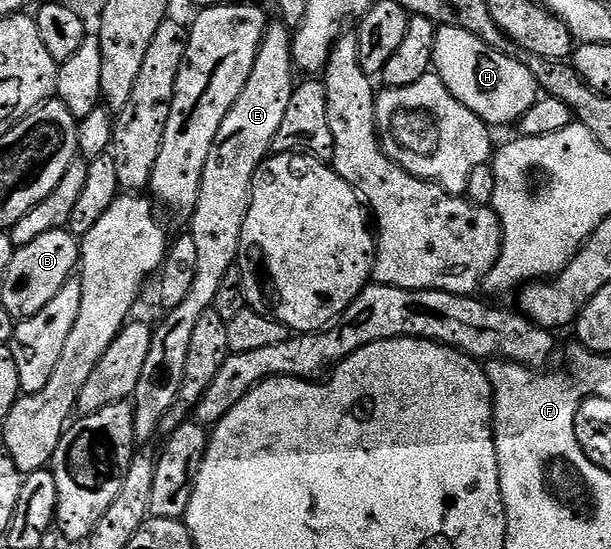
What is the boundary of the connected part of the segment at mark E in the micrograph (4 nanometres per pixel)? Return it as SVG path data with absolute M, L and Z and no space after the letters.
M281 21L269 22L262 37L262 45L258 49L258 57L254 57L254 69L250 69L250 81L246 81L246 89L238 93L238 101L226 113L226 121L218 129L218 137L214 137L214 145L210 149L210 157L206 157L206 169L202 169L202 185L196 212L190 220L190 234L194 237L194 245L198 248L198 270L194 273L194 283L190 285L190 293L173 311L167 312L160 324L155 324L150 341L150 353L142 368L142 377L138 377L138 389L132 396L132 416L134 417L134 433L137 444L144 445L148 438L160 430L160 422L166 413L176 404L176 398L182 389L182 377L186 373L186 357L190 354L190 340L202 313L212 310L214 297L218 297L218 285L222 285L222 277L231 267L237 266L236 254L242 250L240 238L242 225L246 221L248 201L252 194L252 178L260 164L268 158L272 151L272 142L282 125L282 117L290 106L290 97L294 86L292 71L292 37L293 32Z

